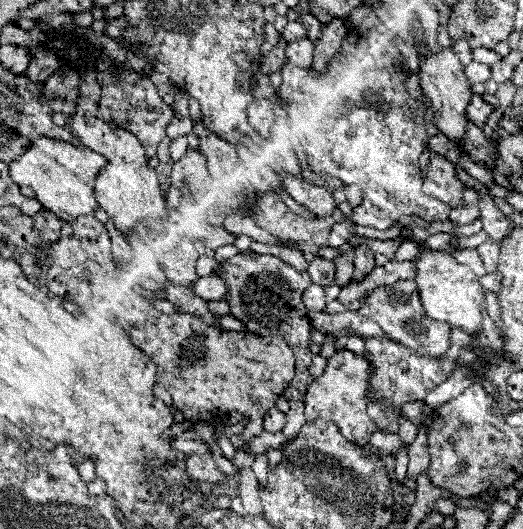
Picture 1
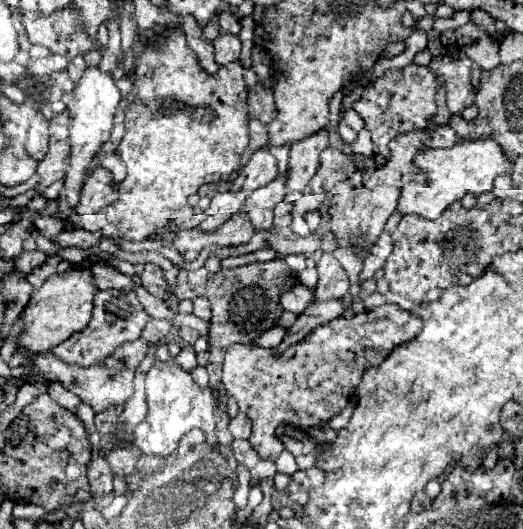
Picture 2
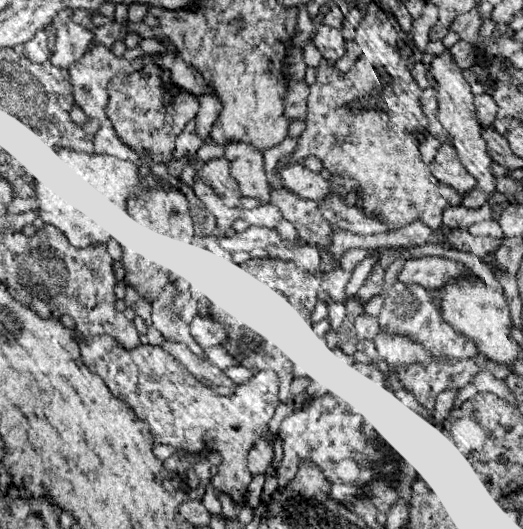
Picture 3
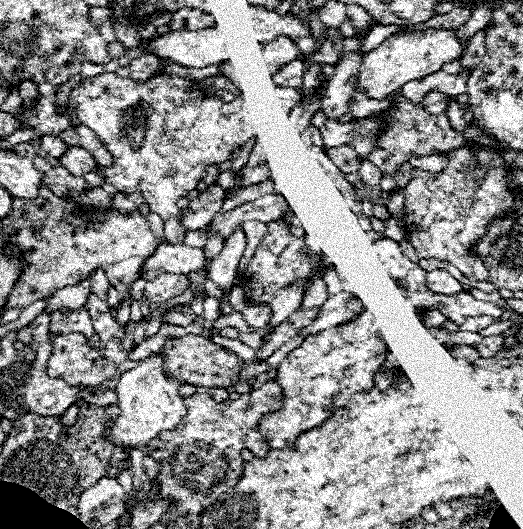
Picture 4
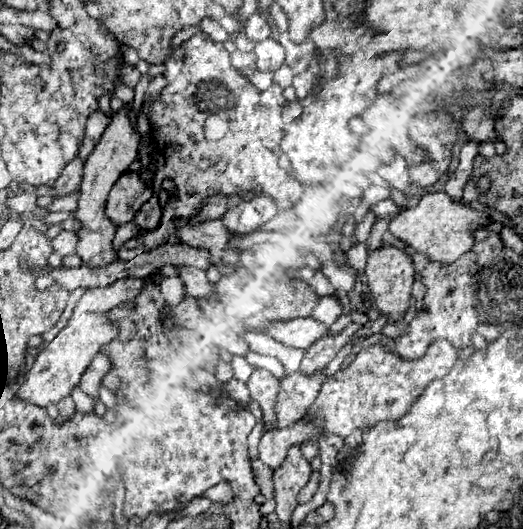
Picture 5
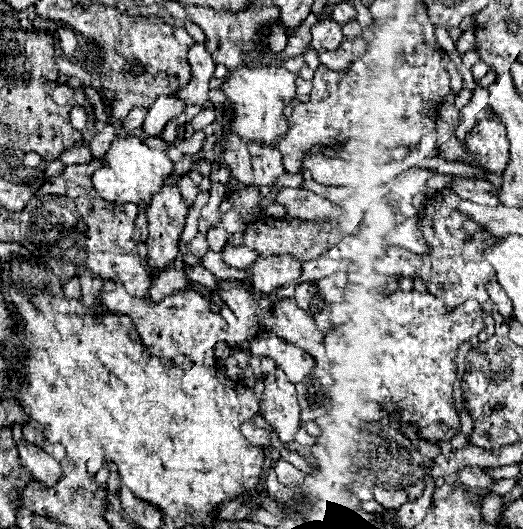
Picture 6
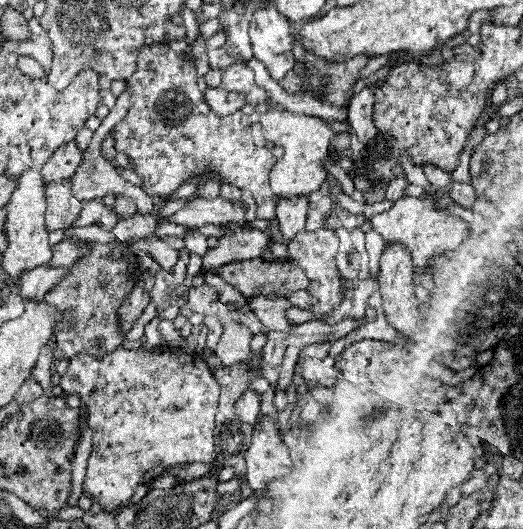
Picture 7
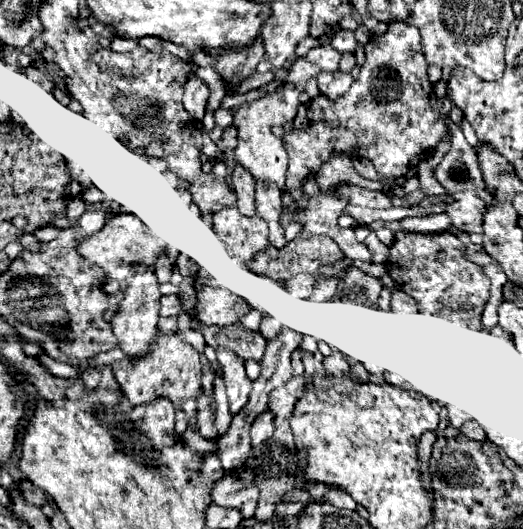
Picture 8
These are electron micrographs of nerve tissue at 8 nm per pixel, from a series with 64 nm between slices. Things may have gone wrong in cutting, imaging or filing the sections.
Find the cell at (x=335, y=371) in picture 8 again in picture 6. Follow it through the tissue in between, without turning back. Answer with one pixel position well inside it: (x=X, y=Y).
(x=455, y=271)

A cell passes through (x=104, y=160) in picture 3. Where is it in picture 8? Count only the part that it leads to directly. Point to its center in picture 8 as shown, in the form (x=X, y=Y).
(x=126, y=243)

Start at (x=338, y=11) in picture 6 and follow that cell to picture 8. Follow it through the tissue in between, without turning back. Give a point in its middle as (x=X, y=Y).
(x=345, y=42)

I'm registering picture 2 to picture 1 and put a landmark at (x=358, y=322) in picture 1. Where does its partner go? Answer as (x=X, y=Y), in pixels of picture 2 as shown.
(x=159, y=331)

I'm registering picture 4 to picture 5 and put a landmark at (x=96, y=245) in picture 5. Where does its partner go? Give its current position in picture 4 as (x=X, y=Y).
(x=329, y=39)

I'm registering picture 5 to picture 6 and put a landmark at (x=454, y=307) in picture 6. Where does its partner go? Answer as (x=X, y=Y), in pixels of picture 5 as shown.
(x=137, y=392)

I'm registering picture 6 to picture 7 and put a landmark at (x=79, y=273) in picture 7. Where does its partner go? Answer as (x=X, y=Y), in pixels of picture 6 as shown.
(x=474, y=218)

